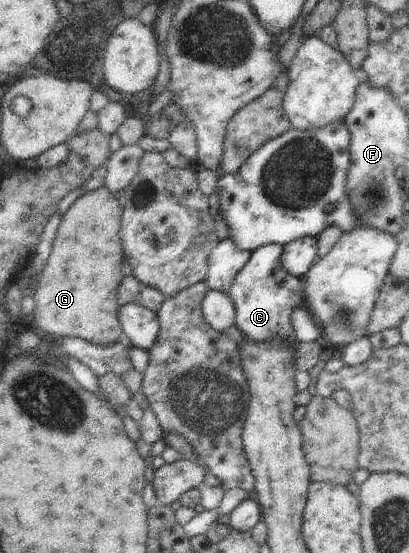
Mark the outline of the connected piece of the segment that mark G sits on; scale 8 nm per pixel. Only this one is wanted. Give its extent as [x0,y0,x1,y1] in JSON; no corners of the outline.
[32,185,125,346]

